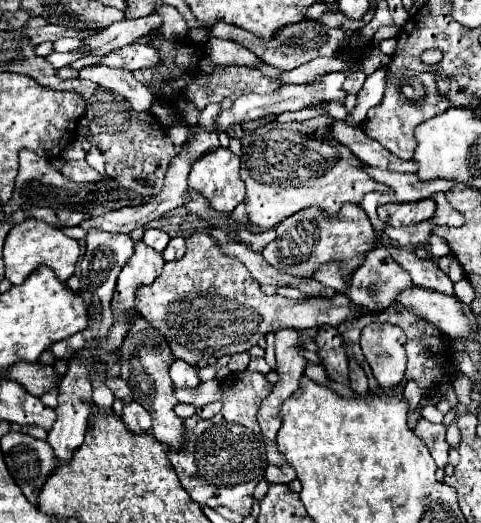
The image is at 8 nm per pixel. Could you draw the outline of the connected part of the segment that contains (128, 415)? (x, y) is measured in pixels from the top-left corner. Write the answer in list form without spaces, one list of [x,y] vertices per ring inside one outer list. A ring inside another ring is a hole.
[[[135,400],[123,406],[123,422],[127,424],[127,428],[131,432],[151,430],[151,416],[149,416],[149,412],[145,412],[145,408],[141,404],[137,404]]]

